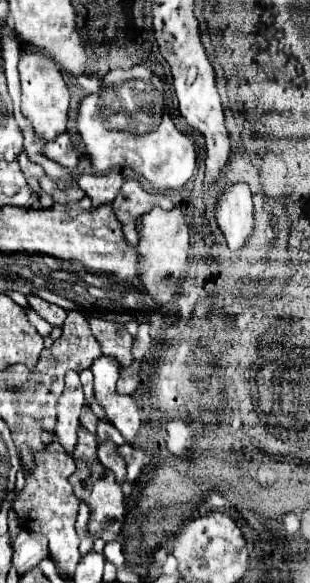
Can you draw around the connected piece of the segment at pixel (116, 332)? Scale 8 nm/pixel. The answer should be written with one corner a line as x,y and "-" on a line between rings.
94,316
88,318
88,324
92,328
92,334
100,342
100,348
102,348
104,356
116,358
122,366
132,364
133,358
132,354
130,354
130,348
132,348
134,338
128,334
124,324
108,322
108,320
94,318

